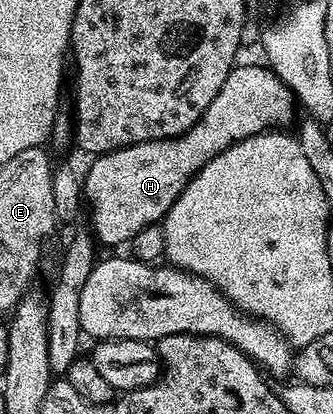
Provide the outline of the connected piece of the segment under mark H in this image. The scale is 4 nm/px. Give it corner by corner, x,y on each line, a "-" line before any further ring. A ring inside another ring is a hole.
236,64
229,79
221,83
221,91
217,91
213,103
205,107
205,115
201,115
201,119
197,119
197,123
179,137
139,139
134,143
124,144
127,145
124,149
115,147
109,153
101,153
96,156
95,162
87,167
86,177
83,180
82,200
85,202
86,212
91,212
90,232
100,246
126,246
131,237
137,235
137,231
162,222
163,216
167,214
169,207
173,207
181,191
185,191
185,187
198,175
201,167
205,167
209,159
221,155
221,151
258,133
287,127
291,120
292,122
296,120
297,102
291,88
276,73
272,73
270,68
260,65

